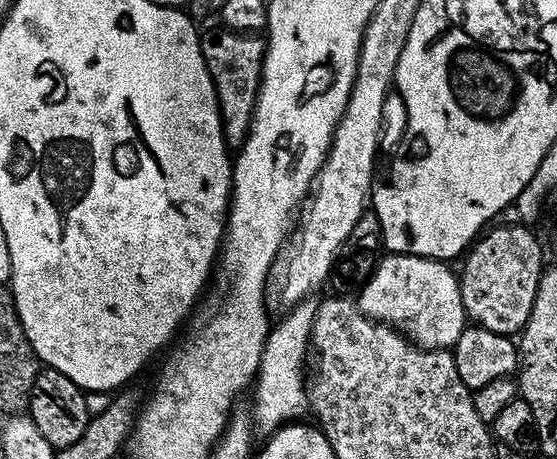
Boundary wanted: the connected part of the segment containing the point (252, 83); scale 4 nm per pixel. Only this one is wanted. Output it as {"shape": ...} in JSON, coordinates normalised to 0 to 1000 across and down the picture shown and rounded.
{"shape":[[[388,57],[382,70],[361,68],[357,81],[359,115],[395,233],[402,312],[411,325],[427,327],[449,292],[456,231],[467,203],[467,163],[474,150],[476,89],[465,76],[417,70],[400,57]]]}

